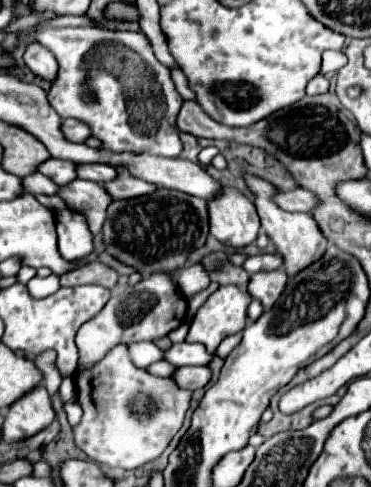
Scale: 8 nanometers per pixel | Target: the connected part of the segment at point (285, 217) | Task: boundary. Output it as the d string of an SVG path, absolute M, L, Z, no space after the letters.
M245 176L249 188L255 192L257 200L255 200L255 208L257 214L261 218L261 228L267 232L267 236L271 238L271 242L275 244L277 254L283 258L283 270L287 276L295 276L301 270L305 270L307 266L311 266L313 262L317 262L317 258L321 258L327 250L327 240L321 234L317 222L313 222L313 218L309 214L301 214L301 212L285 212L281 210L275 202L271 202L271 196L277 192L275 186L271 186L269 182L255 178L255 176Z

